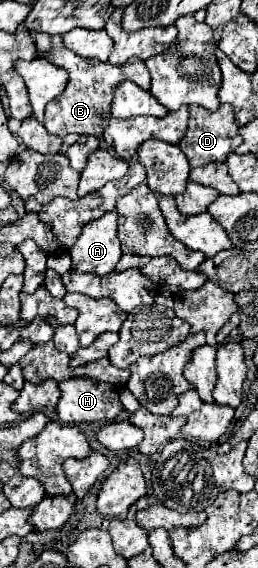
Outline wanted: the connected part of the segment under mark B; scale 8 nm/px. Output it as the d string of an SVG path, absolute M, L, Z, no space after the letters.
M29 32L29 34L33 34L33 40L37 44L37 56L43 56L45 60L49 60L69 72L69 82L67 82L65 92L61 96L57 96L53 102L49 102L45 108L43 126L53 136L61 136L61 138L65 138L69 134L101 136L105 130L105 124L109 124L109 108L111 108L111 98L113 98L115 86L121 84L123 80L131 80L131 82L139 84L143 90L149 90L149 86L151 86L151 76L149 76L149 70L143 60L133 58L133 60L125 62L123 66L113 66L109 62L77 56L75 52L65 48L61 36L45 36L41 32Z

